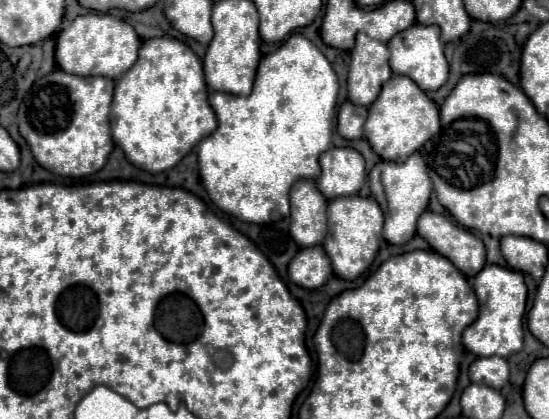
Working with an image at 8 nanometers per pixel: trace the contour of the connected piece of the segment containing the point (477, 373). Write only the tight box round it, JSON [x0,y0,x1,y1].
[470,357,508,389]

